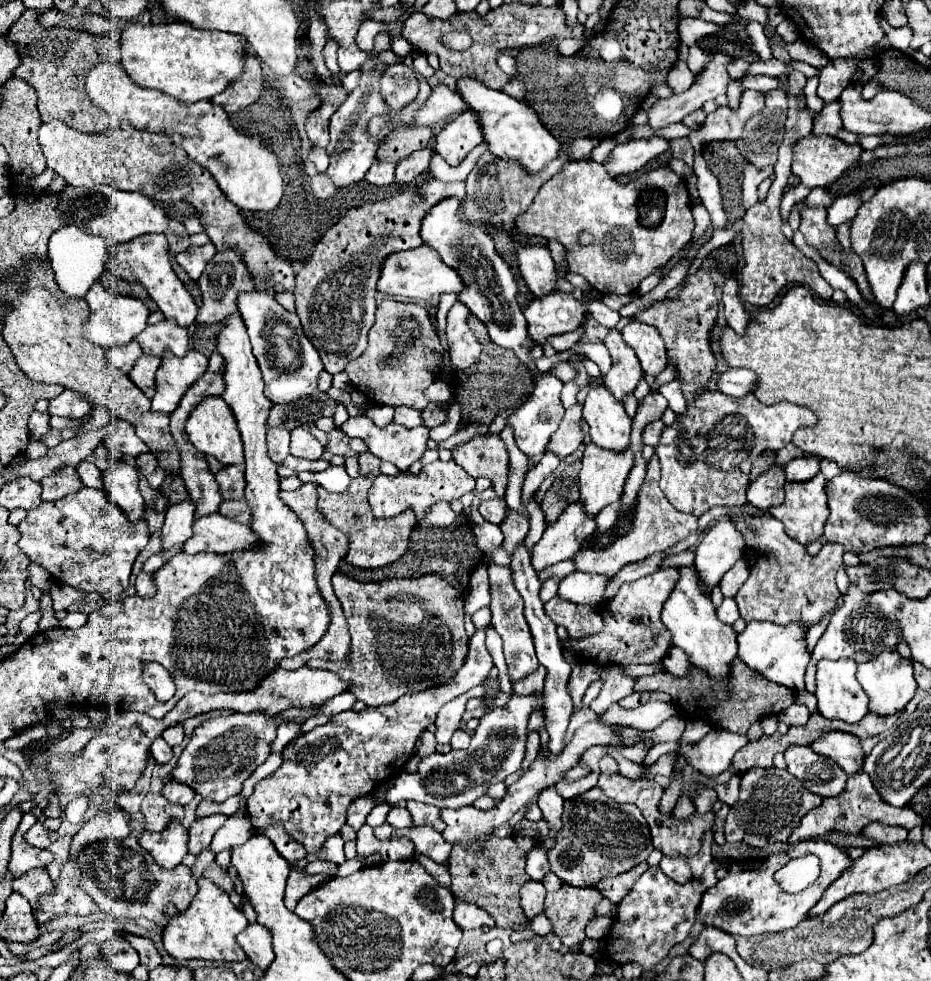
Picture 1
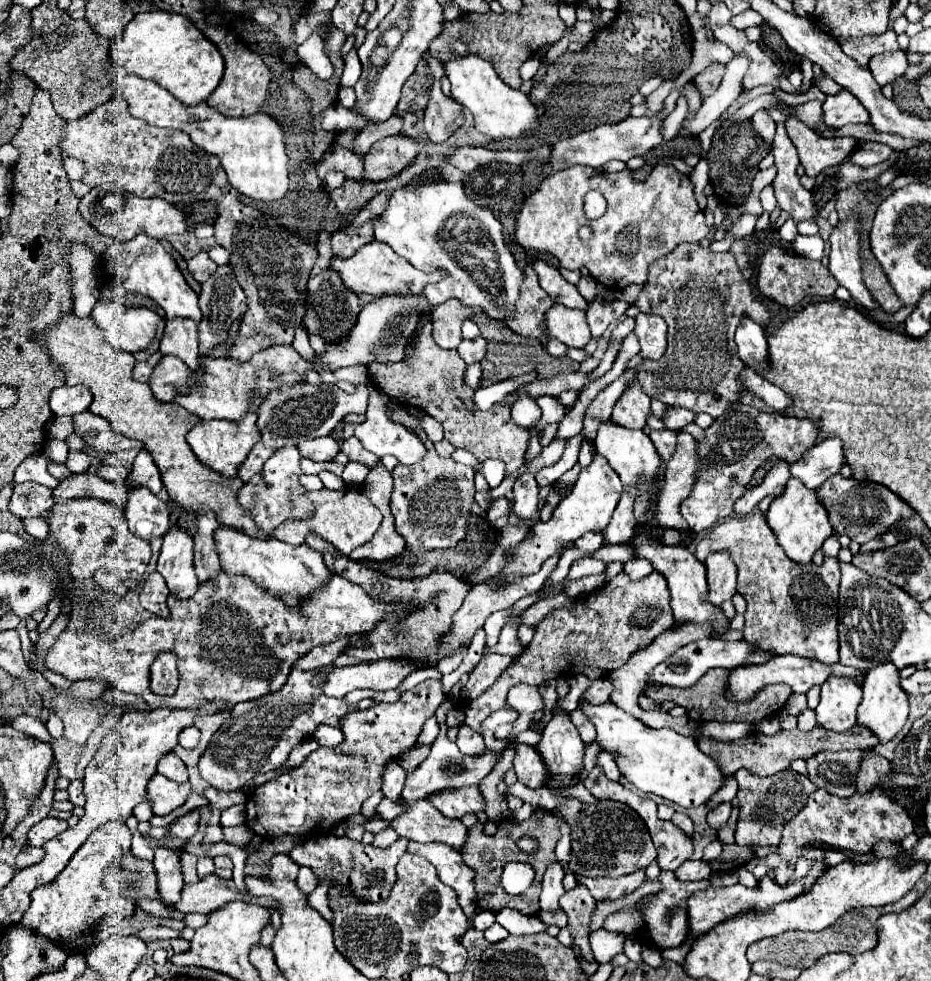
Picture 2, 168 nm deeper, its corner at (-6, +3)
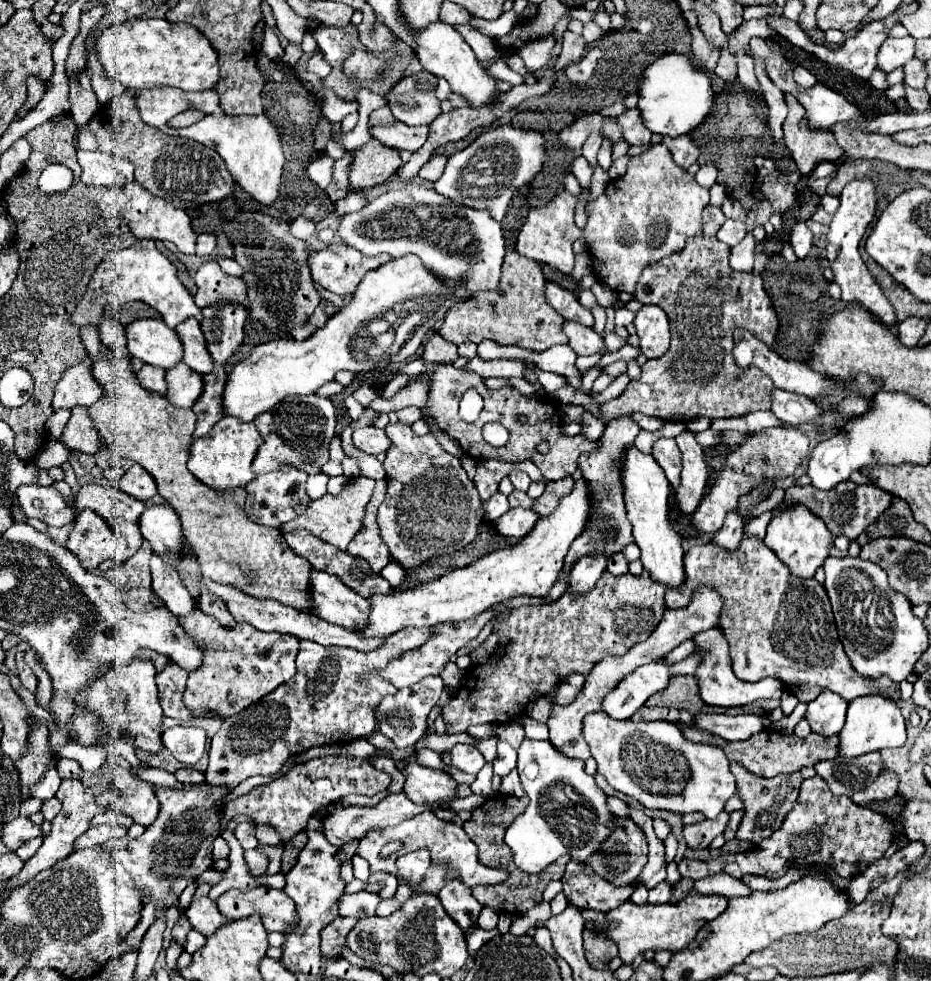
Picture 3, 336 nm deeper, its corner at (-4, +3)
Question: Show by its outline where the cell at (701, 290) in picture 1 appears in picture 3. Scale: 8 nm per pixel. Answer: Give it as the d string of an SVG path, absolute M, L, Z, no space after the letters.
M695 235L689 237L683 251L643 271L633 297L643 305L665 309L671 333L669 351L659 359L649 359L639 381L631 381L621 397L601 405L603 419L643 413L663 421L687 423L693 417L729 419L771 409L775 385L756 366L735 381L739 369L733 363L733 331L747 329L773 349L779 319L761 275L733 271L729 251L729 245L717 237Z

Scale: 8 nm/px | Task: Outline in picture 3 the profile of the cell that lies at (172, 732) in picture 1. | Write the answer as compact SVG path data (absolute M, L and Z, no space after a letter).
M179 725L163 733L163 745L185 765L195 765L205 751L207 735L199 727Z

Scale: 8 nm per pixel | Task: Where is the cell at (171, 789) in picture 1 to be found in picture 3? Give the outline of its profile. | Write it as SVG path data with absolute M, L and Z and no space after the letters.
M119 765L117 769L107 767L107 773L113 779L117 777L117 791L109 793L105 799L99 797L99 801L111 811L131 817L137 825L151 825L159 813L159 801L151 783L135 779L127 765Z

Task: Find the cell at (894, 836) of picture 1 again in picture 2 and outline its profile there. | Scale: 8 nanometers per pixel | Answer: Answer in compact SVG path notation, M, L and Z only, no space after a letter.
M877 841L873 853L875 853L877 859L881 859L881 857L895 857L895 855L901 853L901 845L899 843L891 843L891 841Z

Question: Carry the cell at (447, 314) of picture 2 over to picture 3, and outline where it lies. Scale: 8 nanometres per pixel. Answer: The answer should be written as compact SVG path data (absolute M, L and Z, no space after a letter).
M507 249L501 269L501 285L495 291L477 293L477 297L451 307L439 335L451 343L471 341L479 345L483 339L491 339L495 343L513 343L533 351L545 351L553 345L567 343L561 329L561 323L565 321L545 299L545 277L541 265L535 259L523 257L515 249Z

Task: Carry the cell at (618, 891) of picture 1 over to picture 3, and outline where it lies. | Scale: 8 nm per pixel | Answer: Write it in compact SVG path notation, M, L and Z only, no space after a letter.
M577 861L567 863L561 883L569 905L577 909L595 909L603 913L629 901L635 889L633 885L615 887L609 881L601 879L597 873L593 873L589 865L577 863Z

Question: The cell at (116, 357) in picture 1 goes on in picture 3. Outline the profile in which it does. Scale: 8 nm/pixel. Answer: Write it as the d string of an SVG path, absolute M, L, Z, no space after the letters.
M143 365L143 369L137 373L137 381L143 389L149 393L159 393L167 395L167 385L165 385L165 371L157 369L153 365Z

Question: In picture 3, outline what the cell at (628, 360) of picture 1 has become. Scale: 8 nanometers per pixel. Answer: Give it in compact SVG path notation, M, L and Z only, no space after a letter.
M619 417L611 423L607 423L607 429L603 437L597 441L597 449L591 453L583 453L577 459L577 469L581 471L583 479L589 485L589 497L593 499L593 515L589 519L589 525L585 525L585 533L573 541L569 547L569 553L565 557L567 565L573 565L577 559L597 553L609 553L615 555L623 551L629 543L633 543L631 525L625 513L625 501L623 501L623 489L621 489L621 457L625 457L625 449L633 445L635 437L639 435L639 427L629 417Z

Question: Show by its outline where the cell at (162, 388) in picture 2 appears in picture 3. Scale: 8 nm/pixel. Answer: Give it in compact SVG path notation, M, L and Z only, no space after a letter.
M179 363L175 369L169 369L165 381L169 387L167 399L175 407L183 409L191 409L203 389L203 375L193 373L193 369L189 369L185 363Z

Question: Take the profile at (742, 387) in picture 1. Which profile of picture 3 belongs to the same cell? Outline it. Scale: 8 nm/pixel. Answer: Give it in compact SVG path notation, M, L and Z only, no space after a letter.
M781 389L773 391L771 411L777 415L777 419L781 419L783 423L787 423L791 427L799 427L799 425L817 421L823 415L821 407L815 401L801 397L797 393L781 391Z

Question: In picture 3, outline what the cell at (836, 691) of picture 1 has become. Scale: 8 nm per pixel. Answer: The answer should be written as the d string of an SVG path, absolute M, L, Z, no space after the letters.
M825 689L813 703L807 705L805 719L809 721L813 733L831 737L841 731L841 725L845 723L845 711L847 701L837 693Z

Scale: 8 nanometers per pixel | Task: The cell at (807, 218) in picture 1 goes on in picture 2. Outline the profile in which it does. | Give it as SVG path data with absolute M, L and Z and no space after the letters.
M777 123L777 133L773 139L773 155L777 167L777 177L773 185L779 207L787 211L793 221L805 221L805 219L815 221L819 217L819 211L811 191L803 189L803 185L799 183L797 149L785 133L785 123Z

